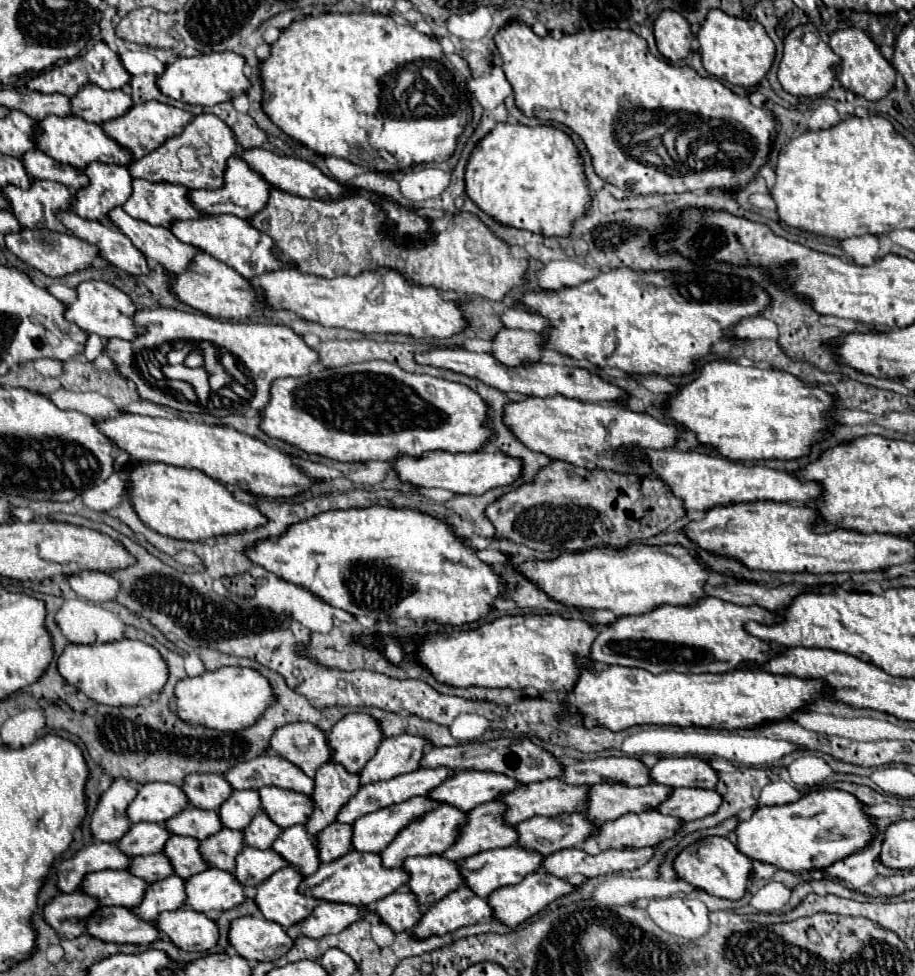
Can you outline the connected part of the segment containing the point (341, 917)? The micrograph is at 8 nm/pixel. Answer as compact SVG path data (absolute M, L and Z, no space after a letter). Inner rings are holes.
M321 902L301 924L293 924L293 928L285 928L291 938L309 936L311 940L321 940L321 936L339 934L349 924L357 922L359 908L349 904L335 904L335 902Z

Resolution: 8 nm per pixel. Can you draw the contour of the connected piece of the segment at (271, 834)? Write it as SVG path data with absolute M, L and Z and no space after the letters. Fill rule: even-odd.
M257 812L257 816L243 828L243 842L257 850L271 848L273 840L281 834L281 828L269 820L265 812Z

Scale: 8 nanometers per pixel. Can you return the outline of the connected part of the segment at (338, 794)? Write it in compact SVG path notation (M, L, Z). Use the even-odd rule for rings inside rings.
M327 762L317 770L313 780L315 788L309 796L313 800L313 812L305 822L305 828L315 836L335 822L339 808L359 790L359 774L349 774L343 766Z

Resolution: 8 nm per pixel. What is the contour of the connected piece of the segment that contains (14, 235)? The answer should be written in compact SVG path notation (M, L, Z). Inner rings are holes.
M23 228L21 232L11 232L9 236L5 236L5 246L19 260L27 262L29 266L41 270L47 276L65 276L65 274L77 272L81 268L91 266L93 260L99 256L95 246L85 244L83 240L79 240L79 238L71 236L71 234L59 234L59 232L51 232L51 230Z

